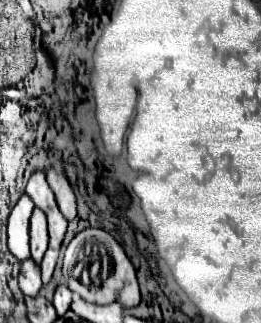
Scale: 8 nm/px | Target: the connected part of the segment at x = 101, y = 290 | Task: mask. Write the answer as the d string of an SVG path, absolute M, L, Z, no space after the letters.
M87 227L73 237L73 241L65 249L63 277L67 287L75 295L81 295L91 303L105 305L111 301L119 301L123 307L133 307L141 301L135 267L127 257L123 245L105 229Z

